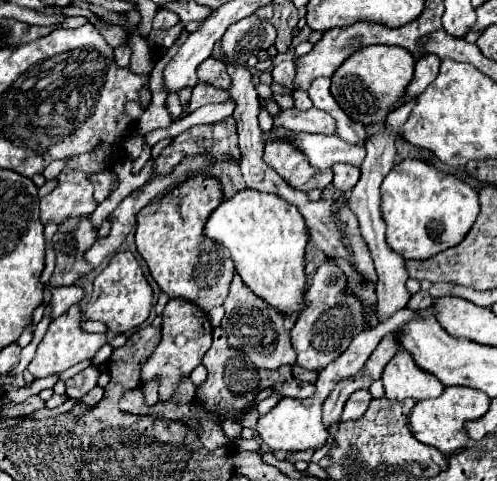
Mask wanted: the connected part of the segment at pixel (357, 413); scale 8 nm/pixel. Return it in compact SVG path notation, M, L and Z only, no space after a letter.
M357 390L357 392L353 392L351 398L347 400L345 408L343 408L341 420L347 422L347 420L359 420L359 418L363 418L363 414L369 408L369 402L371 402L369 390Z

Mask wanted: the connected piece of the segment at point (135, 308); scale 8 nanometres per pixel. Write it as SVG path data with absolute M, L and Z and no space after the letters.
M117 252L93 280L93 294L87 304L85 318L105 322L115 334L127 334L147 320L151 310L151 298L153 290L145 280L137 258L131 252Z

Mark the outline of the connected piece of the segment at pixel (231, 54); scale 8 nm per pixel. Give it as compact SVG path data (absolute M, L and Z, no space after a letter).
M257 16L243 18L225 32L221 38L221 52L225 62L235 66L247 66L249 56L257 56L259 50L267 50L275 42L275 28Z

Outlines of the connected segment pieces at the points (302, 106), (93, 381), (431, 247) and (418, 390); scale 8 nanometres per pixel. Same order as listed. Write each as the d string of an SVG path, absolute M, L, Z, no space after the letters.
M295 90L294 95L294 107L301 111L305 111L313 107L313 103L310 100L307 92L302 91L302 90Z
M89 366L83 372L75 374L73 378L69 378L67 384L67 396L69 398L83 398L89 390L93 390L97 386L99 380L99 368L97 366Z
M401 160L381 184L381 212L387 224L387 242L403 258L425 260L457 246L479 214L479 194L453 174L441 174L423 160Z
M399 350L383 370L381 382L385 386L385 396L389 400L423 400L437 398L443 392L443 384L423 368L417 368L413 356Z

